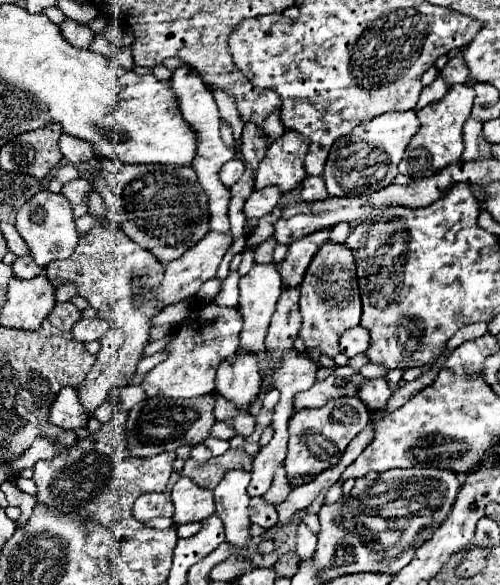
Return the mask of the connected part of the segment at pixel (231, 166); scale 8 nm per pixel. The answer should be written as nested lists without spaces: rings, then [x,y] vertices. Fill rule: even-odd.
[[[234,158],[234,160],[228,160],[222,168],[220,168],[220,172],[218,172],[218,176],[220,176],[220,180],[222,180],[222,184],[224,186],[234,186],[238,180],[240,180],[240,176],[244,174],[244,162],[240,160],[240,158]]]

